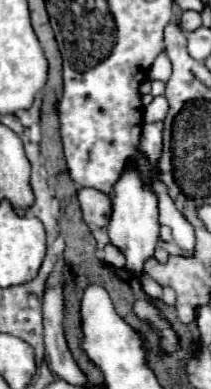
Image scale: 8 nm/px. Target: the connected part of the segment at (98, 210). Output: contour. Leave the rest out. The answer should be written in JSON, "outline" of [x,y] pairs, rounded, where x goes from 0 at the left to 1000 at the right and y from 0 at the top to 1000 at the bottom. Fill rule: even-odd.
{"outline":[[[379,486],[370,517],[389,532],[398,568],[455,584],[512,584],[531,553],[531,512],[464,486]]]}

